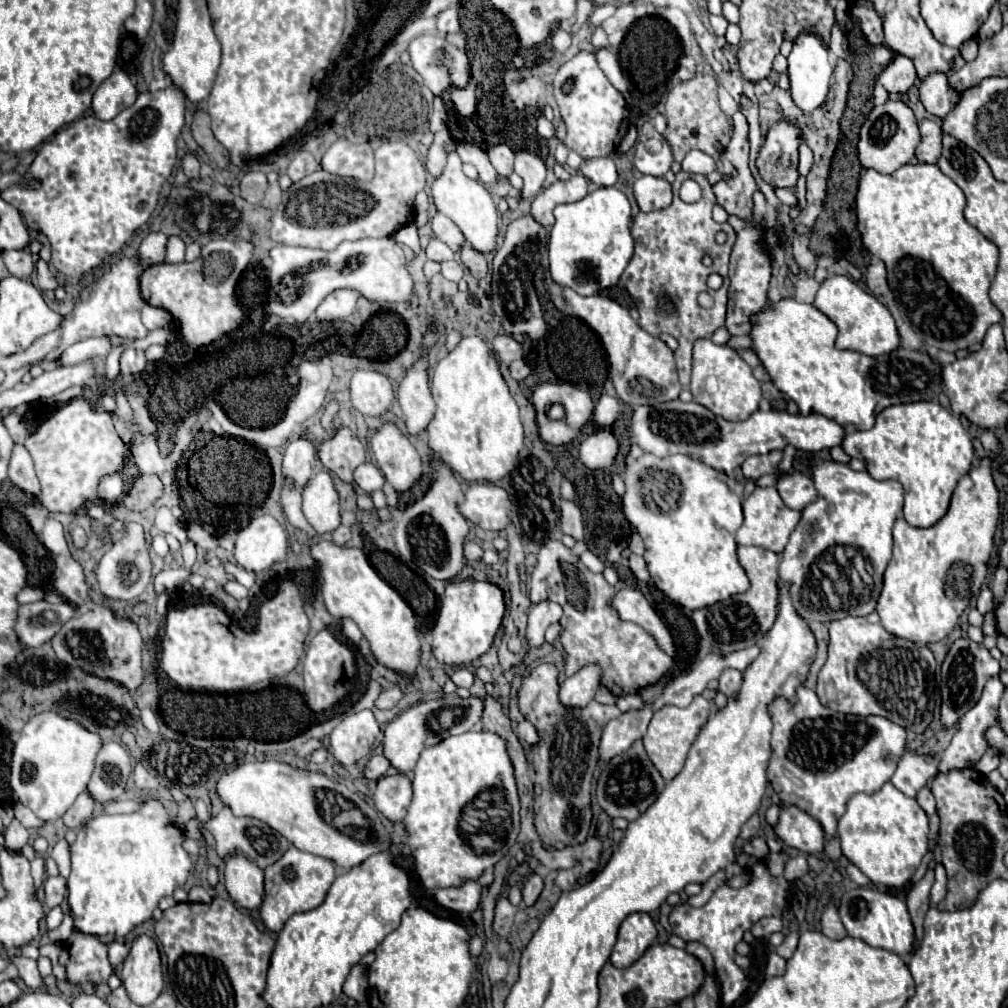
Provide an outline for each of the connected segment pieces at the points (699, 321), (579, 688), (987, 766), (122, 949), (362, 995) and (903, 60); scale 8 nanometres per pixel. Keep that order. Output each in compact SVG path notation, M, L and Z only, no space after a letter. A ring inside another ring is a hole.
M684 170L676 174L676 180L672 184L674 202L668 208L654 212L640 212L634 216L632 222L632 236L636 240L634 256L622 274L622 282L640 312L638 324L652 336L660 336L666 332L678 340L680 348L676 350L676 366L682 388L688 388L690 384L692 344L698 338L710 338L716 332L716 328L722 328L726 324L726 302L728 302L728 286L730 286L728 262L730 262L732 246L736 242L734 228L728 222L718 224L712 218L712 204L716 204L716 196L706 176L692 174L692 180L696 180L702 188L702 198L698 202L686 204L678 198L678 188L686 178L690 178L690 174L686 174ZM718 230L724 230L728 234L728 240L722 246L714 242ZM704 254L712 256L714 266L710 268L702 266ZM712 272L718 272L724 278L720 290L710 290L706 286L706 280ZM700 292L710 292L710 296L714 298L712 308L706 310L698 306Z
M594 664L584 666L574 676L566 678L564 684L560 686L560 702L562 706L582 708L594 698L598 688L600 688L600 668Z
M990 747L987 752L982 756L982 758L977 762L974 767L975 770L978 770L980 774L987 775L992 770L998 768L1000 763L1001 754L999 750L994 747Z
M110 942L110 946L108 946L108 956L110 956L110 962L112 962L114 966L118 966L118 964L126 958L126 954L128 954L128 948L124 946L124 942Z
M356 964L356 966L350 970L350 974L348 974L346 982L344 982L344 994L346 994L348 998L354 998L357 1002L365 1002L367 1001L367 990L367 969L364 968L364 966L360 966L360 964Z
M896 54L892 58L892 62L884 68L884 72L878 76L878 82L888 92L896 92L896 94L908 92L916 80L918 80L918 76L916 76L912 60L902 54Z

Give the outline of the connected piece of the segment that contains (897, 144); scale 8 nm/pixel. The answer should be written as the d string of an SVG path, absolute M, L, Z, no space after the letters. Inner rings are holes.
M888 100L882 106L874 106L874 110L868 114L866 122L860 130L860 142L858 142L858 158L864 168L874 168L882 174L892 174L900 166L908 164L908 160L914 156L914 150L920 142L918 122L914 118L914 112L900 100Z

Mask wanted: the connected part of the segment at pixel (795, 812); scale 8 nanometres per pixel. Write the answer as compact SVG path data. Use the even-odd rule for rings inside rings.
M786 806L780 810L774 832L786 846L806 854L820 854L824 850L826 840L820 824L796 806Z

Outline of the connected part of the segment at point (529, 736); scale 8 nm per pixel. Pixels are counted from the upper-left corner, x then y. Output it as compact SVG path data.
M524 720L524 722L520 722L520 724L518 724L516 734L520 736L520 740L524 740L524 742L528 742L528 744L536 744L536 742L540 740L540 736L538 736L538 732L536 732L534 724L532 724L532 722L528 722L528 720Z

